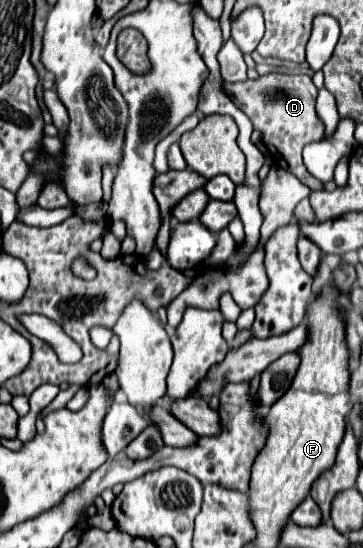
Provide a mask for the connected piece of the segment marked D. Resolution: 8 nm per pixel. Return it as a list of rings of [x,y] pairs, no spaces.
[[[267,74],[257,80],[247,80],[247,82],[237,82],[229,84],[225,82],[225,88],[233,102],[251,118],[255,130],[261,130],[263,142],[267,150],[273,156],[273,162],[291,174],[295,174],[301,182],[305,182],[311,190],[323,190],[323,182],[317,182],[309,170],[303,164],[301,150],[305,144],[321,140],[323,134],[323,122],[315,114],[315,98],[317,98],[317,88],[313,80],[305,74],[291,76],[291,74]]]

